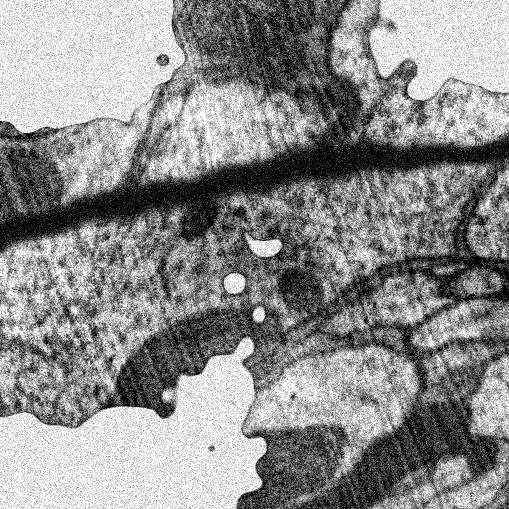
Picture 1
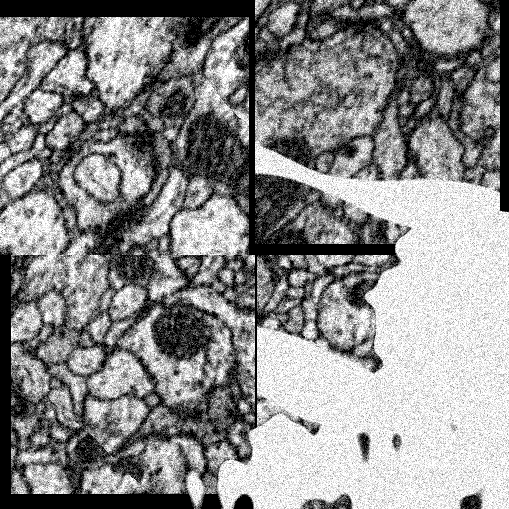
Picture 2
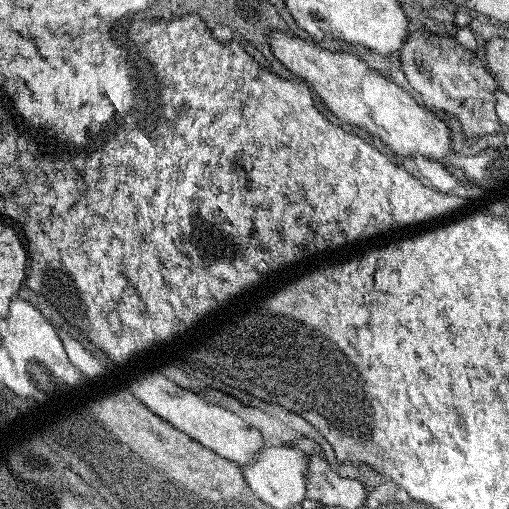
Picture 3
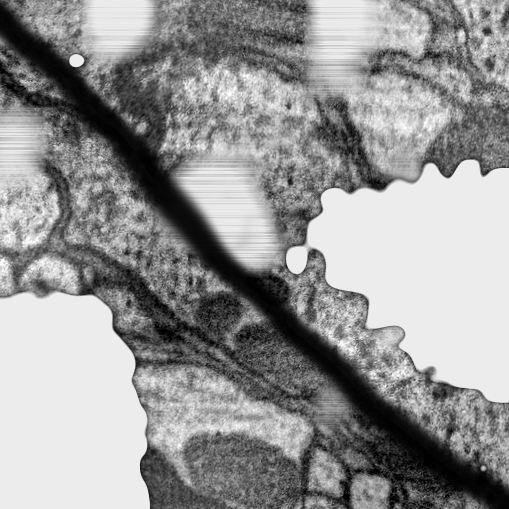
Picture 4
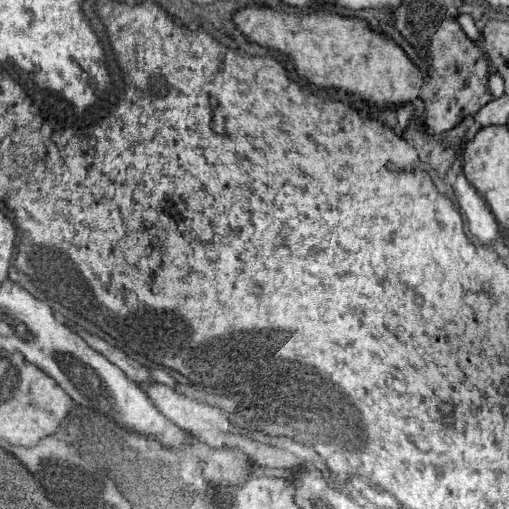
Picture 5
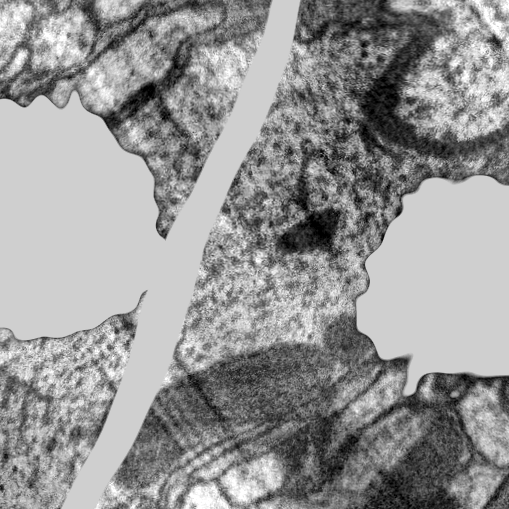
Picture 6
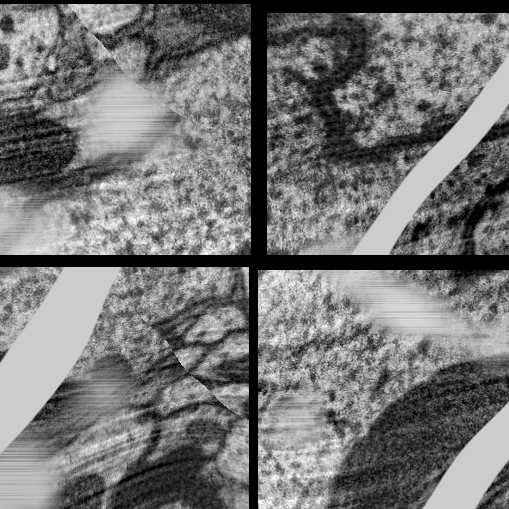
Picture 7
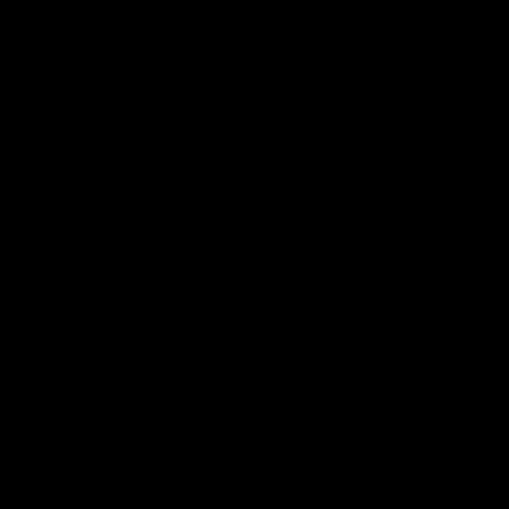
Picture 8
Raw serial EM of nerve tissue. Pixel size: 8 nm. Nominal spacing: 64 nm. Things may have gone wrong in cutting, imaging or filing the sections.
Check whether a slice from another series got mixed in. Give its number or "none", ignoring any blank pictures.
2

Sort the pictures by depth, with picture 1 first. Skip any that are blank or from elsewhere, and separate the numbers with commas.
1, 4, 7, 6, 3, 5

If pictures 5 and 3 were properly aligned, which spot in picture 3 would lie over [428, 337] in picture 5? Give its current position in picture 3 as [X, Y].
[435, 303]

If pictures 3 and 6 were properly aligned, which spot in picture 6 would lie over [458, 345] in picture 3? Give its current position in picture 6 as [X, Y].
[56, 350]

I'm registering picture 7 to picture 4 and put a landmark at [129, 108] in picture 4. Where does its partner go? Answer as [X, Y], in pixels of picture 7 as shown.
[339, 76]

